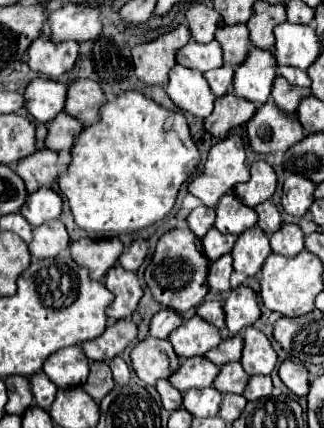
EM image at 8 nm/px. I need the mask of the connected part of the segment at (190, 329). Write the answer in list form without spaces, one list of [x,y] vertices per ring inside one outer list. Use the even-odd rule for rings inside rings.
[[[198,315],[184,321],[178,329],[174,329],[170,333],[168,339],[170,339],[176,355],[180,351],[178,357],[204,355],[206,351],[210,351],[212,347],[216,347],[222,341],[220,329],[216,329],[214,325],[210,325],[208,321],[204,321]]]

